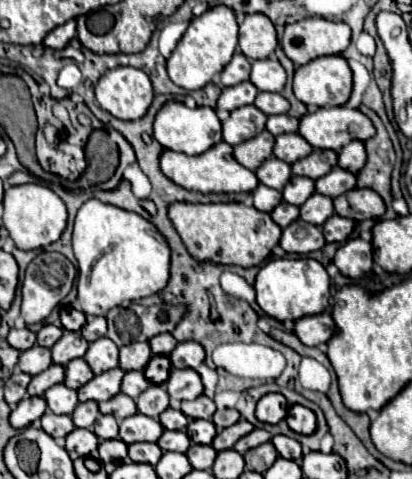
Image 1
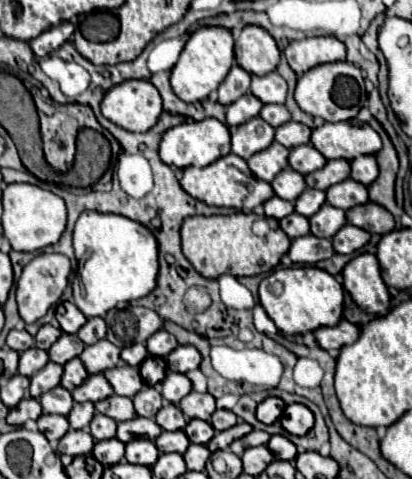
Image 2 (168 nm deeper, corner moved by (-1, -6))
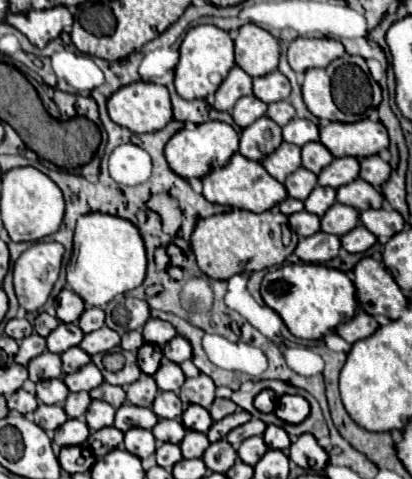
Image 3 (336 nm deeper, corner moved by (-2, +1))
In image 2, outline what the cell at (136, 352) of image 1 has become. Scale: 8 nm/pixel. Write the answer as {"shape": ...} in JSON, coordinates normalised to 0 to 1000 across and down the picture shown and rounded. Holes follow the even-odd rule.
{"shape":[[[320,716],[316,724],[301,724],[301,729],[296,729],[291,745],[296,745],[296,754],[306,754],[311,762],[330,766],[330,762],[340,762],[340,758],[359,745],[359,733],[354,733],[354,724],[350,724],[345,716]]]}

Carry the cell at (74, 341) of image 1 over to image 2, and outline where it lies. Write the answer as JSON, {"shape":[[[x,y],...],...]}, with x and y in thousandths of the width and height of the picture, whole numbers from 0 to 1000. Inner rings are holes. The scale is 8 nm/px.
{"shape":[[[150,695],[146,708],[117,729],[117,745],[121,754],[141,758],[141,762],[155,762],[160,754],[189,745],[204,729],[204,716],[194,716],[189,699],[170,699],[170,695]]]}

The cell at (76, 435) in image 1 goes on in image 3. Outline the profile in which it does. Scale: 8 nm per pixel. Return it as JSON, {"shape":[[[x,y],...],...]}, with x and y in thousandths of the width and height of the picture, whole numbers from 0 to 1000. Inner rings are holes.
{"shape":[[[182,873],[182,877],[163,877],[148,894],[133,898],[133,927],[143,931],[192,931],[201,923],[211,923],[216,914],[216,889],[201,873]]]}

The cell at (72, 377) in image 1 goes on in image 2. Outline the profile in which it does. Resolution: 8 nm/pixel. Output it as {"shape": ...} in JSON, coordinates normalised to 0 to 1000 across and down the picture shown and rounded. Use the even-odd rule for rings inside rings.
{"shape":[[[180,745],[155,762],[155,783],[150,783],[146,804],[165,816],[180,816],[189,804],[199,804],[209,795],[209,787],[214,787],[209,766],[199,762],[199,754],[189,745]]]}

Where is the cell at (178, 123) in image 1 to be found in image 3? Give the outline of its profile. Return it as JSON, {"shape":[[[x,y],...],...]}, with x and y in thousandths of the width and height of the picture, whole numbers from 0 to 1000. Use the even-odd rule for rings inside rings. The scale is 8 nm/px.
{"shape":[[[507,251],[498,259],[439,267],[439,276],[425,276],[400,305],[400,330],[415,355],[430,359],[439,372],[488,372],[507,355],[546,347],[556,330],[575,317],[575,309],[580,309],[580,280],[566,271],[566,263],[532,251]]]}

